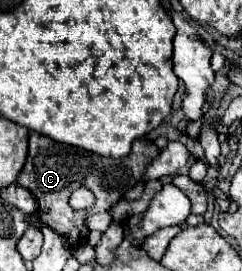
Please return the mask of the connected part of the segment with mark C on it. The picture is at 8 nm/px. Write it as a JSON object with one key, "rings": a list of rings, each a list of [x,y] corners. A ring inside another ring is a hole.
{"rings":[[[32,131],[30,133],[30,151],[28,151],[28,157],[26,157],[18,183],[28,187],[32,191],[32,195],[36,197],[38,217],[40,217],[42,225],[58,231],[64,237],[68,249],[74,251],[88,243],[90,229],[86,225],[86,217],[100,213],[100,211],[108,211],[112,205],[116,205],[126,195],[128,189],[132,189],[136,183],[142,183],[146,167],[150,165],[150,161],[156,155],[158,155],[158,147],[146,137],[136,139],[132,143],[130,155],[126,155],[122,159],[108,159],[108,157],[102,157],[102,155],[96,155],[96,153],[90,153],[84,149],[56,143],[50,137]],[[78,187],[88,187],[96,195],[96,203],[92,209],[88,209],[88,211],[70,209],[68,197]]]}

